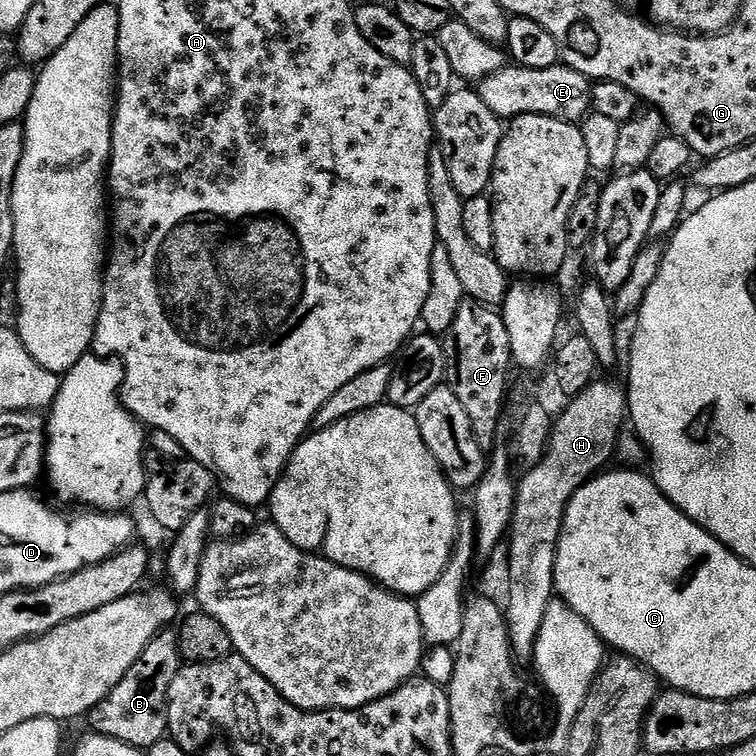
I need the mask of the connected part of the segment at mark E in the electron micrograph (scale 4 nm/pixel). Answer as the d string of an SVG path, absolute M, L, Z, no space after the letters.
M563 63L546 70L530 70L519 66L502 67L492 76L479 81L478 93L482 102L501 118L549 116L580 122L589 115L592 107L592 84L588 77L578 74L578 70Z

